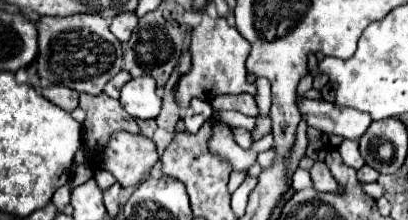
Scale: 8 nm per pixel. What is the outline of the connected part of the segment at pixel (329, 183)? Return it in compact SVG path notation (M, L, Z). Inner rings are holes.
M315 163L315 165L309 169L309 173L311 173L313 185L315 185L317 191L333 191L333 193L337 193L337 191L341 193L341 191L343 191L343 189L337 185L335 177L331 175L331 171L327 169L325 163Z

